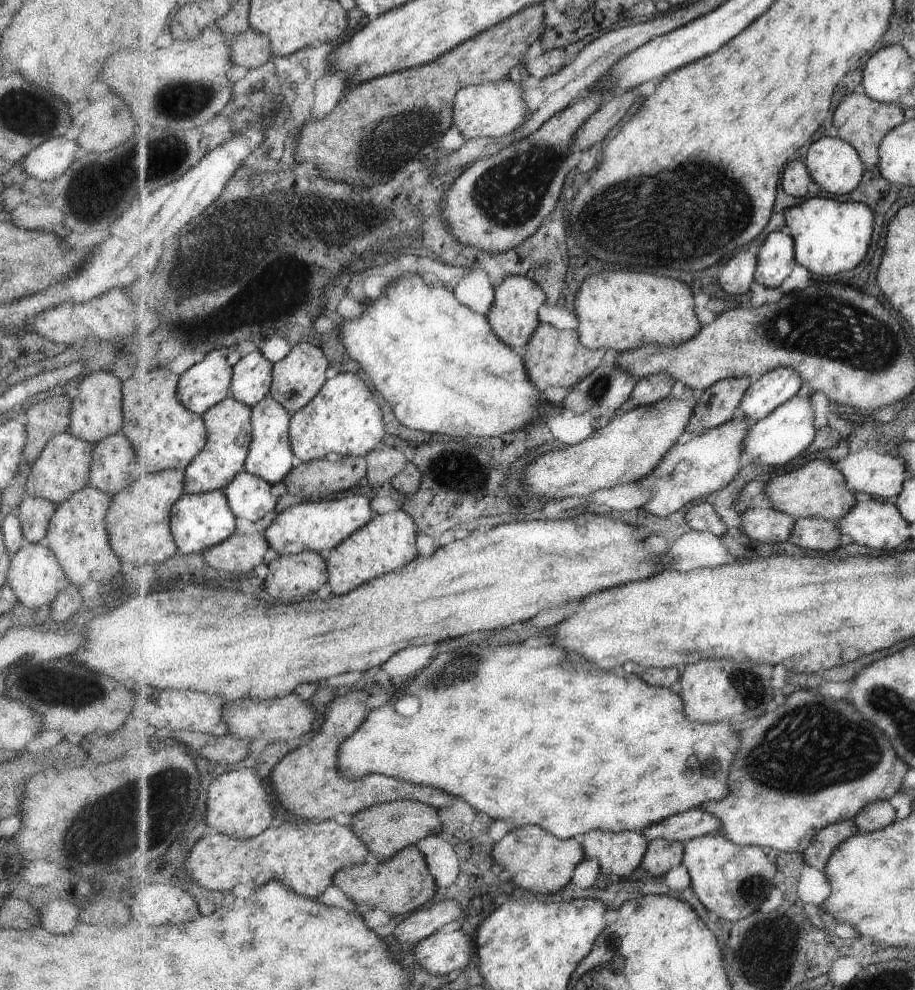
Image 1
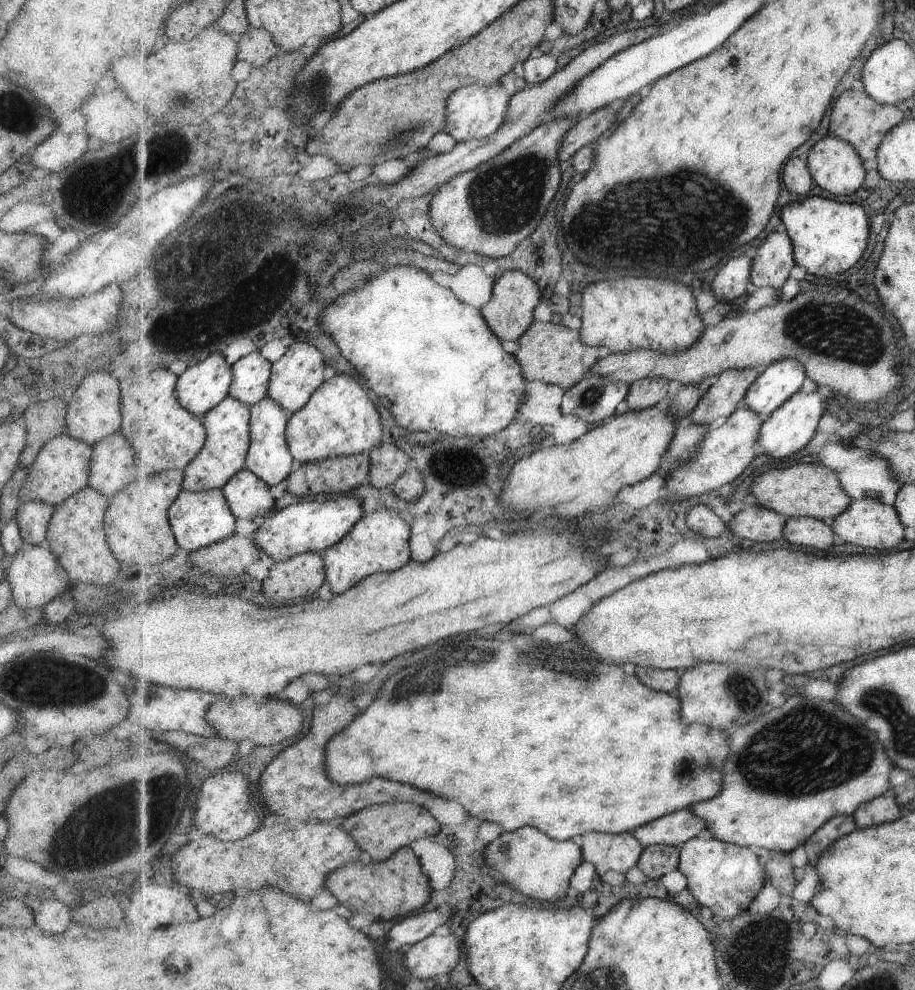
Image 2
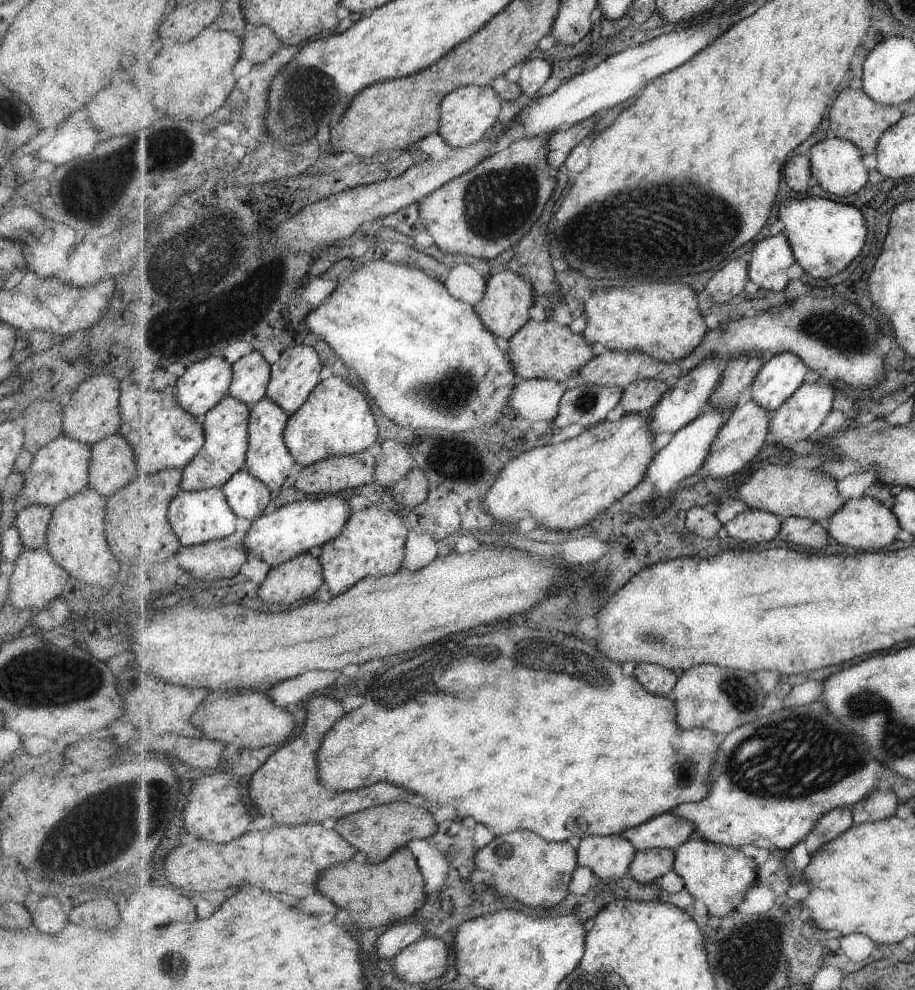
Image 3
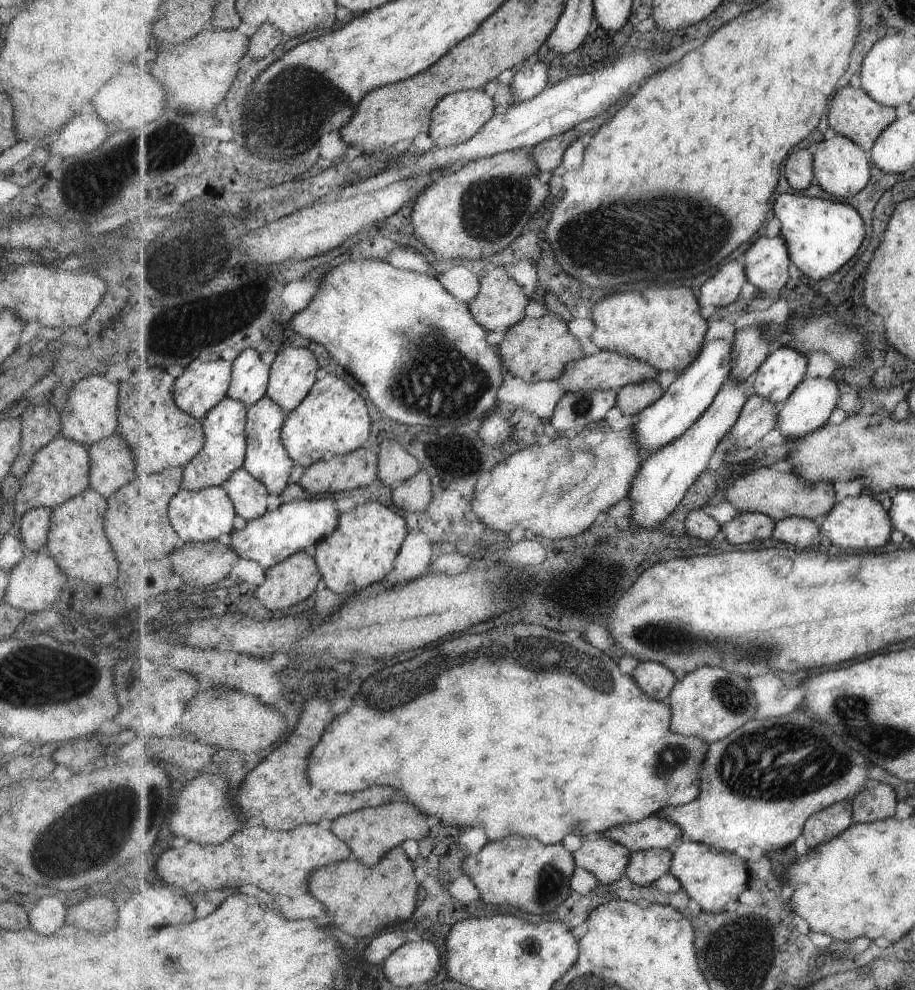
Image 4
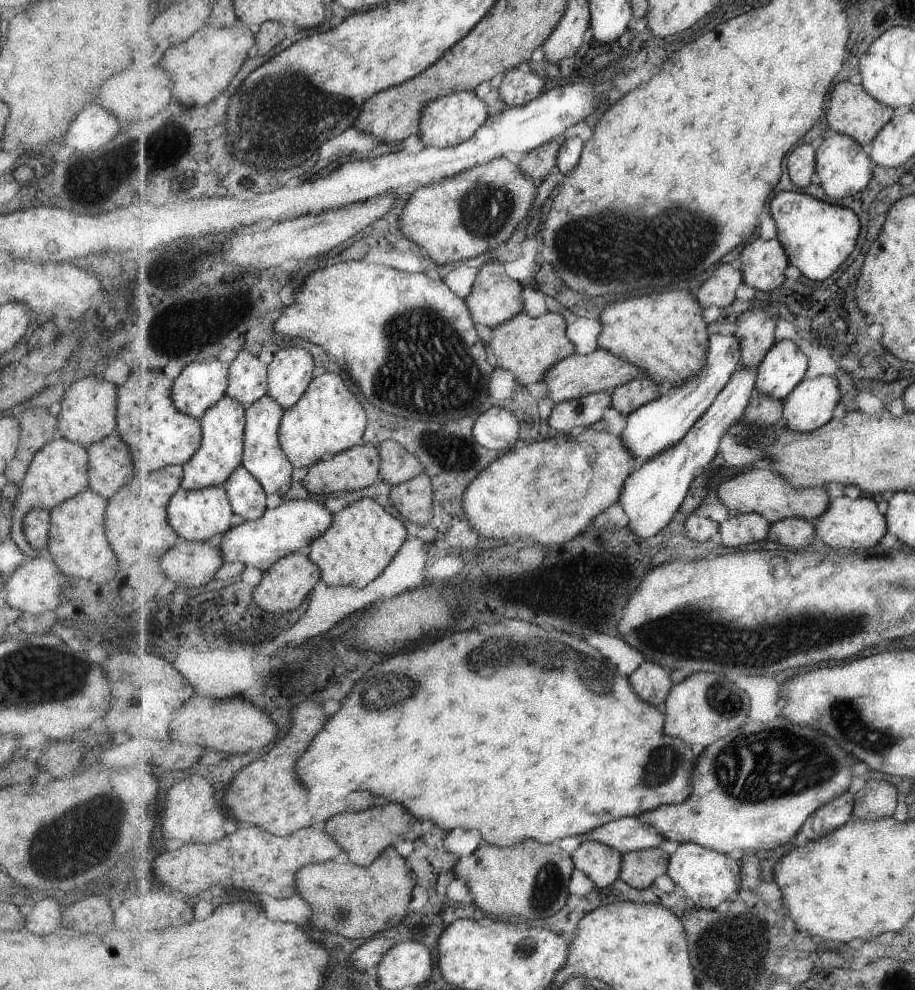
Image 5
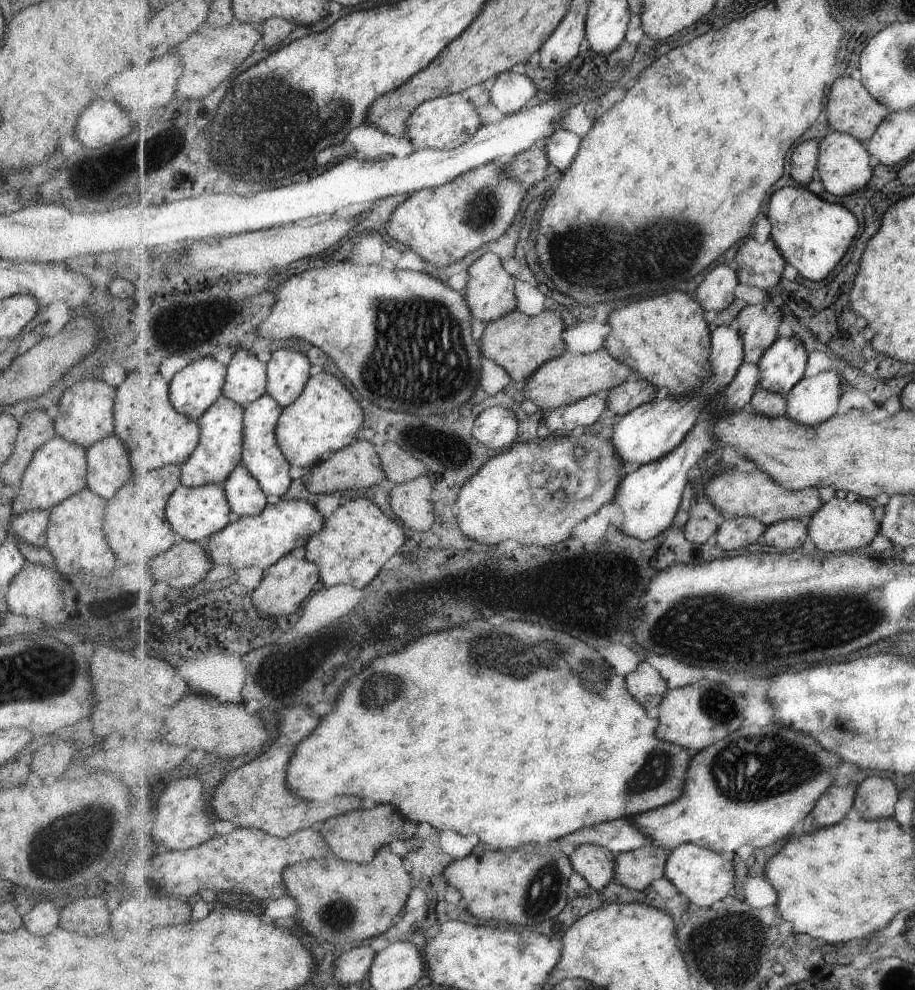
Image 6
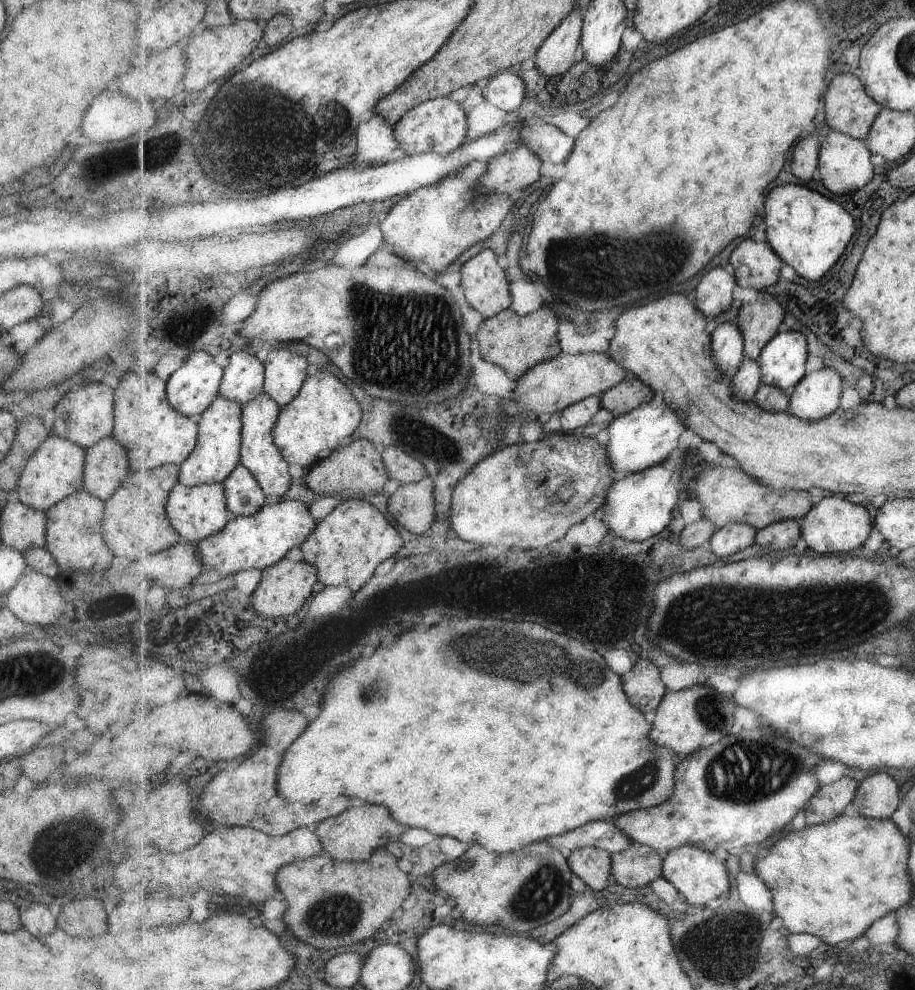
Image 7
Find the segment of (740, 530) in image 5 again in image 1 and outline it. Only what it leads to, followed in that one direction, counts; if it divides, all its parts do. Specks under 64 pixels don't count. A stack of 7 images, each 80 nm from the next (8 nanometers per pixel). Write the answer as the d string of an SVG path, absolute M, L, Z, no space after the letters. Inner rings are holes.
M755 507L743 511L739 530L753 540L777 544L789 540L796 520L794 516L779 509Z

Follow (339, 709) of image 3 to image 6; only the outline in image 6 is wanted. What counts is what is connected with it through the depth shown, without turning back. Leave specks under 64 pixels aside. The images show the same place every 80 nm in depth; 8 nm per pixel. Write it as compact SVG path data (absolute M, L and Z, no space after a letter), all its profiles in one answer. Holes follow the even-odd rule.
M305 705L285 708L278 717L278 736L270 747L255 760L227 774L225 780L216 786L217 790L211 802L215 812L219 812L223 820L229 820L237 826L256 828L271 836L283 838L291 836L295 830L309 829L313 824L322 824L330 818L361 809L363 799L355 795L337 796L332 798L331 802L323 804L309 804L290 791L287 776L289 760L293 759L293 752L298 744L314 732L322 717L318 717ZM239 798L243 798L243 804L239 804Z

